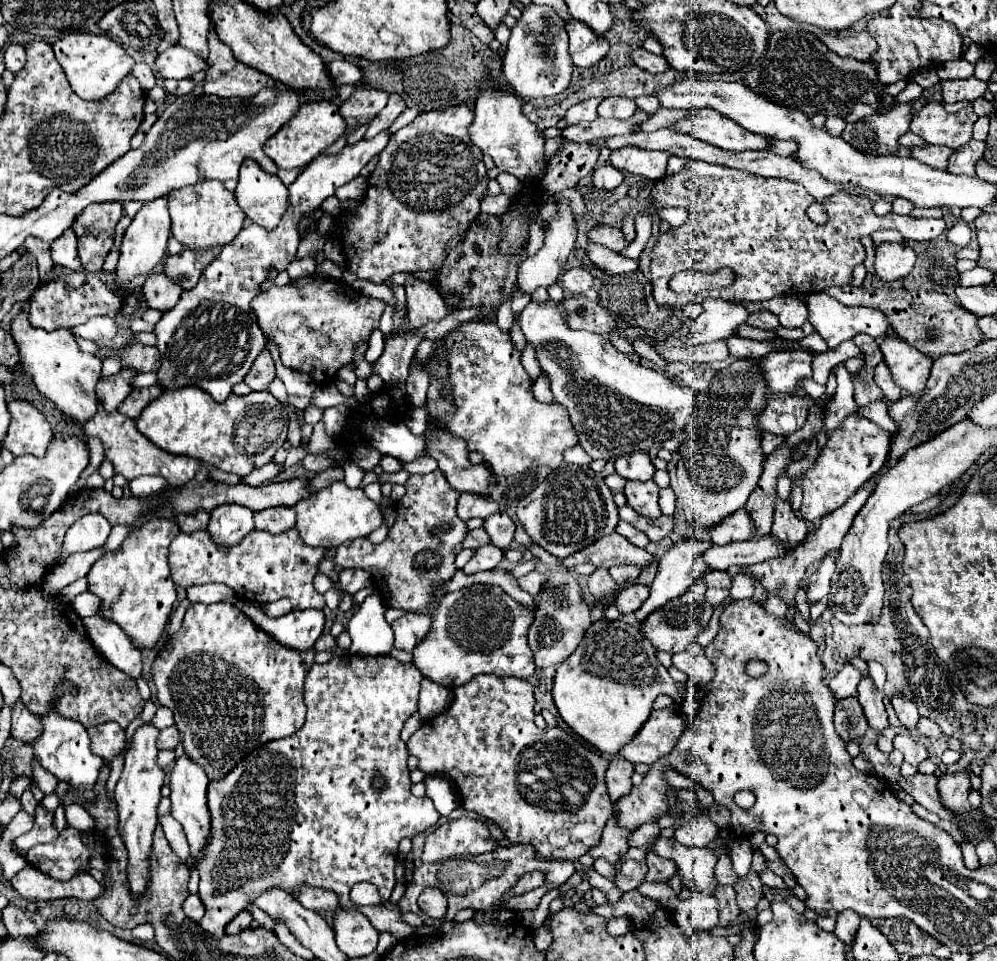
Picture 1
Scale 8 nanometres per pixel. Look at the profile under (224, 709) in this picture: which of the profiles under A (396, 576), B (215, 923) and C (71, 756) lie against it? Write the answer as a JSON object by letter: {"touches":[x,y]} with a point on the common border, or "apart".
{"A":"apart","B":{"touches":[277,738]},"C":"apart"}

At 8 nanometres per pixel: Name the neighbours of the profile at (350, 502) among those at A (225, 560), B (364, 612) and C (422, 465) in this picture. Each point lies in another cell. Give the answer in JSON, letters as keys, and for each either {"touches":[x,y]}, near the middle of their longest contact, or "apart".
{"A":{"touches":[305,542]},"B":"apart","C":"apart"}

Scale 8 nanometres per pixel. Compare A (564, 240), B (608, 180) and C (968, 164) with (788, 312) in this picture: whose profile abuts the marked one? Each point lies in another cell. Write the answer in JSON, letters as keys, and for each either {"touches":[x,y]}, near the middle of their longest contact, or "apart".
{"A":"apart","B":"apart","C":"apart"}

